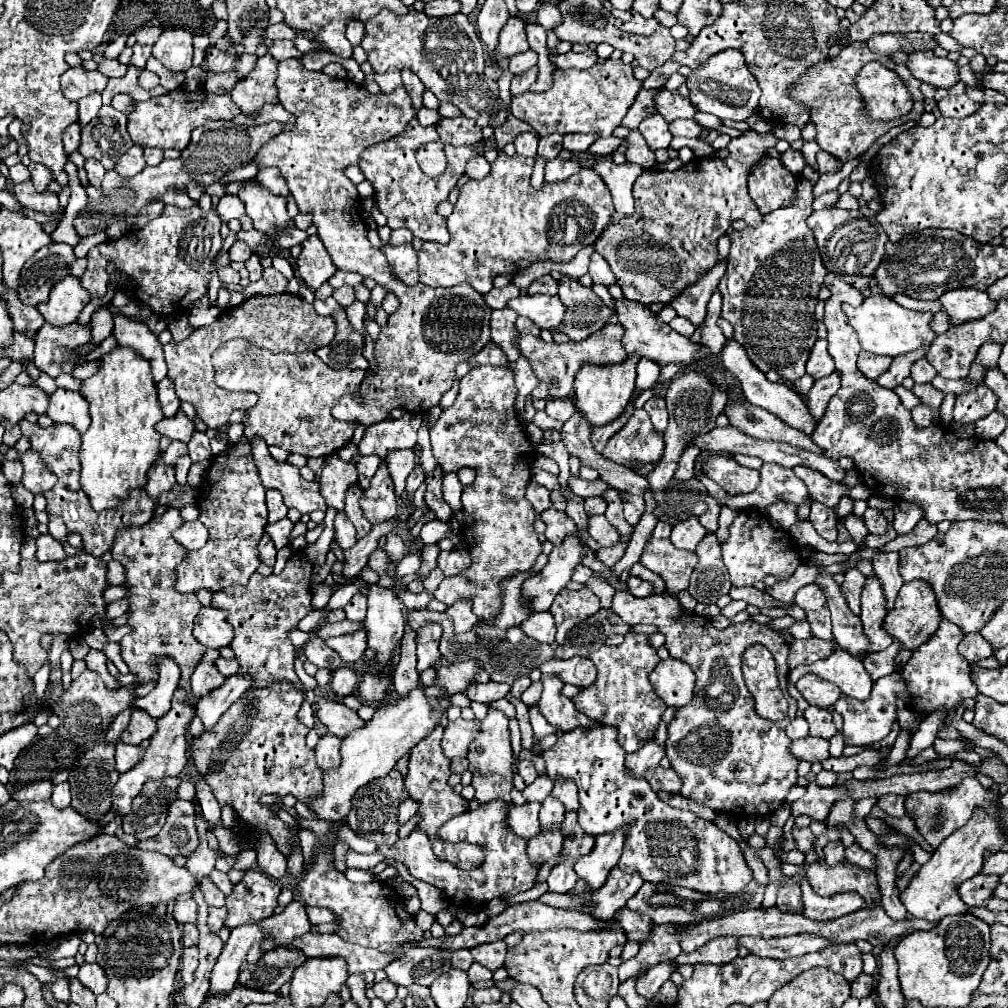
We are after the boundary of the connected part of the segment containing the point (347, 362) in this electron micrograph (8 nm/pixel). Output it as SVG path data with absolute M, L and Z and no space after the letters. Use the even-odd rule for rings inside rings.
M335 312L333 318L337 322L337 334L335 334L331 344L317 348L315 356L319 356L333 370L341 370L341 368L347 368L347 370L363 368L363 370L367 370L369 364L361 354L363 336L349 324L345 312Z

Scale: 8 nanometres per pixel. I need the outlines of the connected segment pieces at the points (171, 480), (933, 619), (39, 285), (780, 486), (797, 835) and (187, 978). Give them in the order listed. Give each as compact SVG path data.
M161 460L149 470L149 484L145 486L145 492L153 498L153 502L159 502L159 496L163 492L171 492L175 486L175 470L161 464Z
M913 580L903 584L895 600L895 610L885 616L887 632L893 638L899 638L903 642L903 648L909 648L909 650L919 648L929 638L929 634L937 630L939 622L941 622L941 612L939 612L937 596L933 594L933 586L929 586L929 582L925 580Z
M51 242L41 248L21 272L21 288L17 290L19 300L29 306L47 302L51 288L71 274L69 264L75 260L73 246L65 242Z
M763 464L759 468L759 472L761 472L761 482L759 482L757 490L718 501L719 504L739 508L739 510L749 508L749 510L763 512L769 504L775 504L779 500L791 502L795 506L813 502L805 484L801 484L801 478L797 478L793 474L793 470L777 466L777 464Z
M793 826L793 838L795 838L797 850L801 850L803 854L815 850L815 834L809 828L797 828L797 826Z
M197 946L185 948L183 956L181 956L181 978L185 984L193 982L193 974L197 970L197 964L199 964L199 948Z

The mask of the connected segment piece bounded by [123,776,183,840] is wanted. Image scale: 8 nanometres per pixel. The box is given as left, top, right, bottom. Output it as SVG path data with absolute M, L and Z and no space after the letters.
M179 776L179 780L147 780L143 790L141 790L141 794L133 800L131 812L123 816L123 830L127 834L137 836L139 840L155 836L163 828L163 824L165 824L167 810L169 810L171 802L177 800L177 788L179 788L181 782L183 782L181 776Z

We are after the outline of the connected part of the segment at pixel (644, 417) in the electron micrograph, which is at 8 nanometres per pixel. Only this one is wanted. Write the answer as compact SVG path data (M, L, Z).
M635 410L629 422L607 442L603 456L617 464L631 466L631 462L659 462L663 456L663 434L657 432L649 414Z

